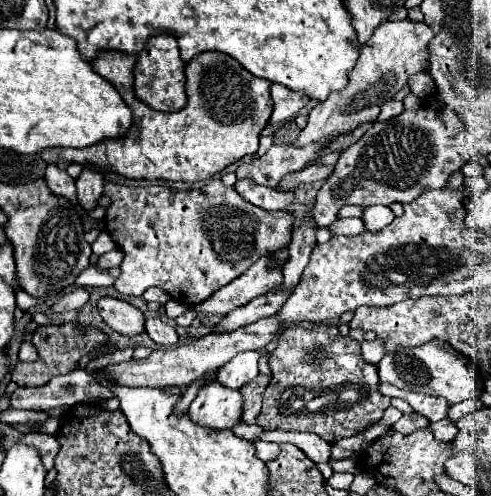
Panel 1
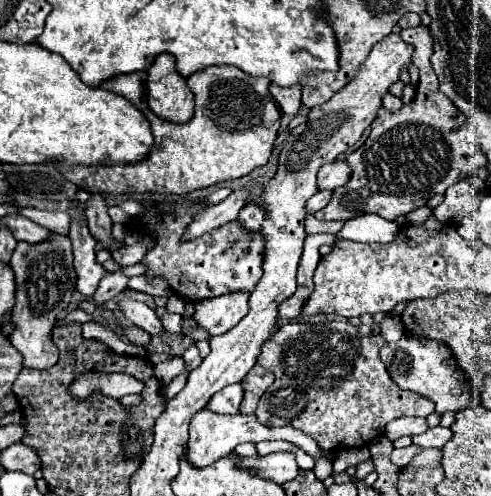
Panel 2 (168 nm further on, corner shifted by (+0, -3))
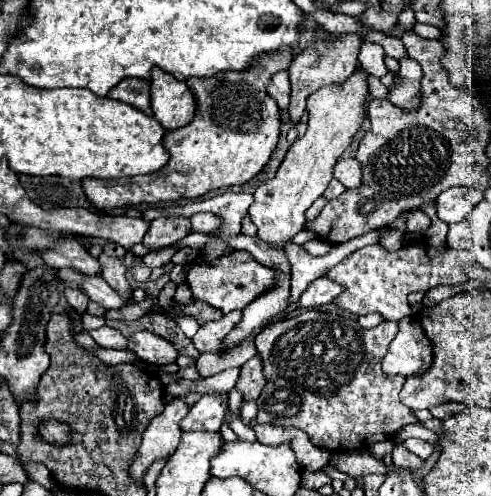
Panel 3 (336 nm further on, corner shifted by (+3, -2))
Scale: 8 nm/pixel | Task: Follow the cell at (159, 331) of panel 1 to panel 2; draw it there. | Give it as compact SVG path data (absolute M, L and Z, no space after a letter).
M118 297L116 303L118 303L118 307L120 307L120 311L124 313L126 319L130 319L136 327L144 329L144 331L150 333L152 337L158 337L158 335L164 331L158 315L156 315L154 309L150 309L146 303L136 301L136 299L132 299L132 297Z

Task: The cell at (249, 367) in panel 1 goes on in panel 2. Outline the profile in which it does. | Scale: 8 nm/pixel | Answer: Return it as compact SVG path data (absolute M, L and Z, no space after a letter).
M228 385L224 389L220 389L218 393L212 395L212 399L208 401L206 409L212 413L220 413L220 415L236 415L240 401L242 401L242 385Z

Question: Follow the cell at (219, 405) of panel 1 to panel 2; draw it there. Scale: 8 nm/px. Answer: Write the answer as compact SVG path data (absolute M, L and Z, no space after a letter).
M202 409L202 411L198 411L194 417L192 417L192 421L190 421L190 439L188 439L188 453L186 453L186 461L192 465L192 467L208 467L208 465L212 465L214 461L218 461L218 459L222 459L222 457L228 457L232 451L234 451L234 447L236 445L240 445L240 443L246 443L246 441L250 441L250 443L258 443L258 441L262 441L262 439L278 439L278 441L288 441L288 443L292 443L292 445L296 445L296 447L300 447L302 451L306 451L310 457L314 457L314 459L330 459L330 461L334 461L336 459L336 455L332 455L330 451L324 451L324 449L320 449L318 447L318 443L312 439L312 437L308 437L306 433L302 433L302 431L296 431L296 429L292 429L292 427L266 427L266 425L262 425L258 419L256 419L256 415L252 415L252 417L244 417L244 415L212 415L208 409Z

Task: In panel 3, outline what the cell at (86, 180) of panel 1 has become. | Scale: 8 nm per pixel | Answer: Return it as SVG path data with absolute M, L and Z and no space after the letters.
M107 242L103 246L103 252L99 256L101 262L101 270L103 270L103 278L105 282L119 292L119 296L123 296L125 300L129 300L133 296L133 290L125 278L125 264L123 264L123 256L125 256L125 248L117 246L115 242Z

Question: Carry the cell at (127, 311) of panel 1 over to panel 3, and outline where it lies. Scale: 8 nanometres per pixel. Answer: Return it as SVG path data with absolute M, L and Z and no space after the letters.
M147 330L131 334L127 342L129 342L129 350L133 350L147 364L169 364L175 362L179 356L171 342Z

